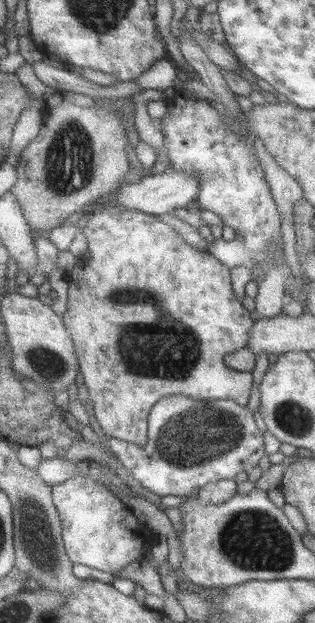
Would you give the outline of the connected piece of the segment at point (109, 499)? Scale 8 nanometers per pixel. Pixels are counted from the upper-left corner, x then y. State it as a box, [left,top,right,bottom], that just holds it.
[53,475,161,573]

